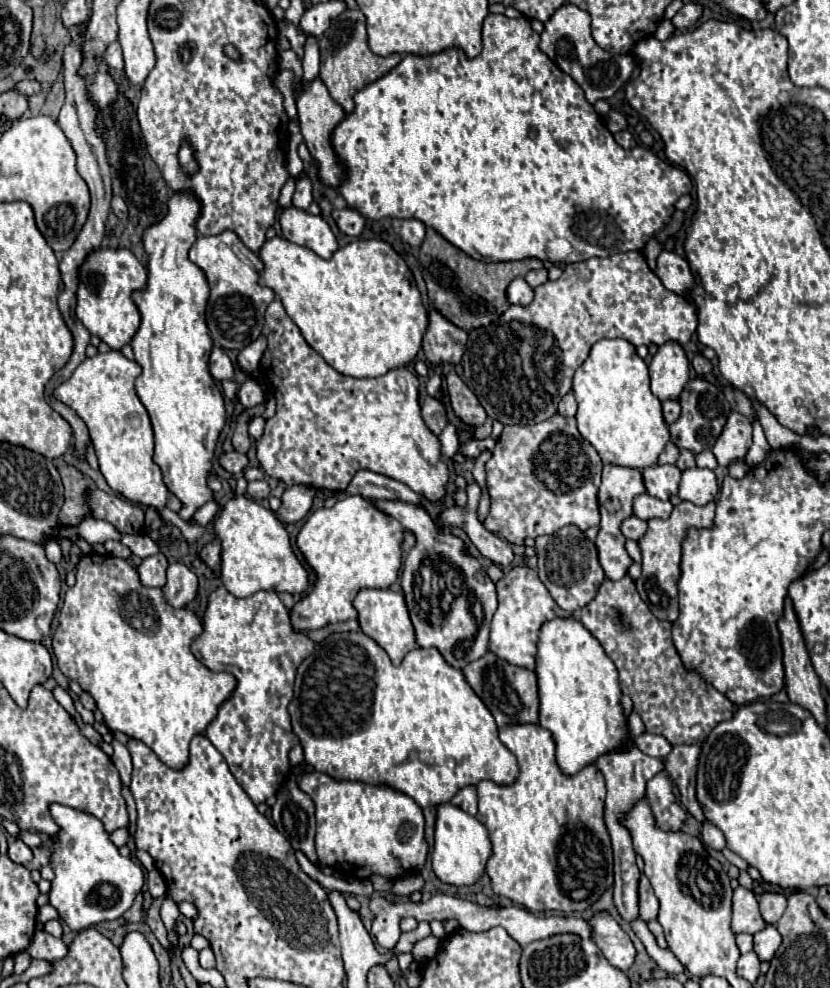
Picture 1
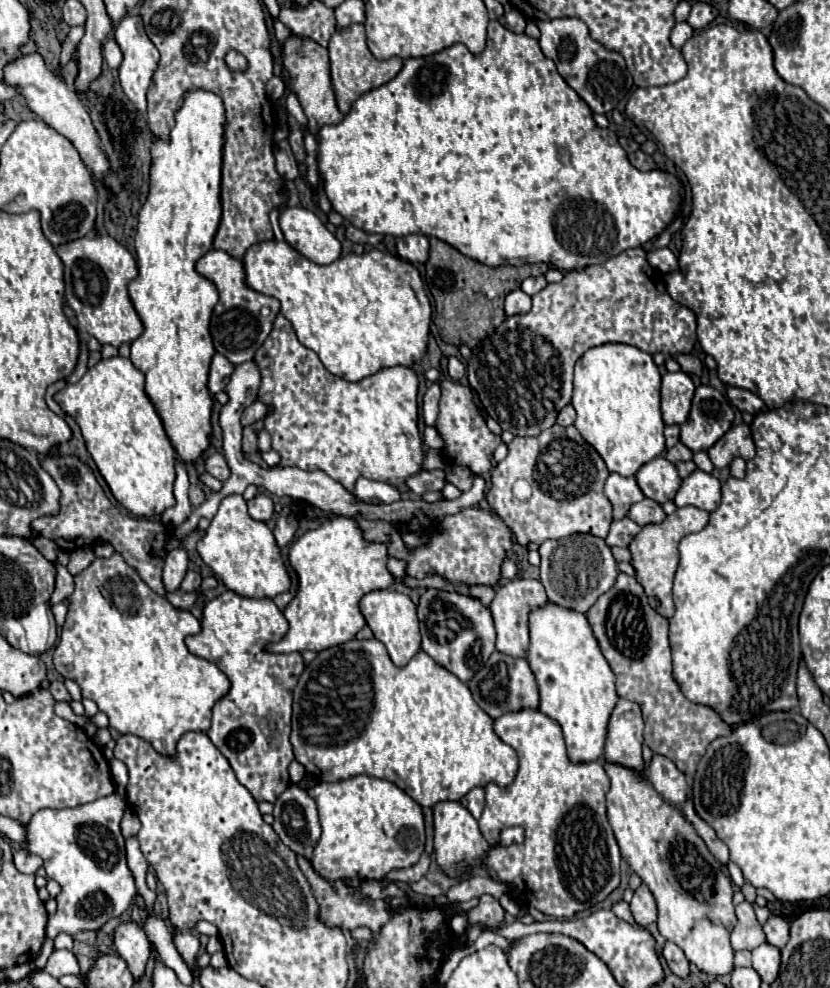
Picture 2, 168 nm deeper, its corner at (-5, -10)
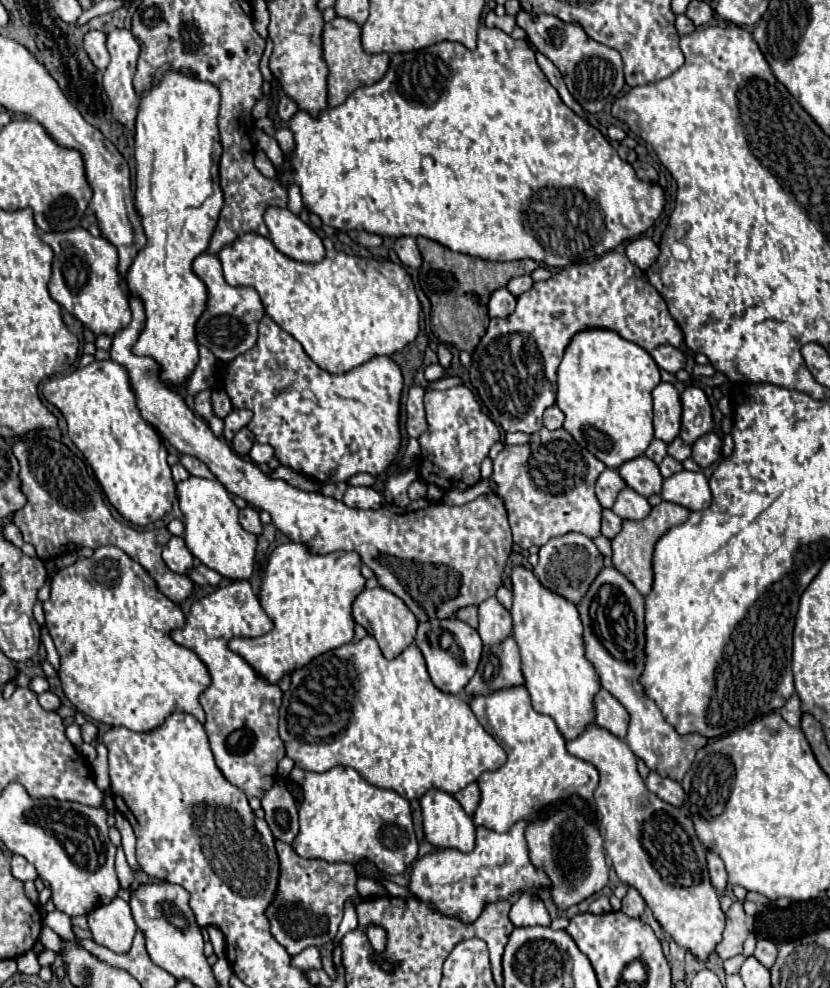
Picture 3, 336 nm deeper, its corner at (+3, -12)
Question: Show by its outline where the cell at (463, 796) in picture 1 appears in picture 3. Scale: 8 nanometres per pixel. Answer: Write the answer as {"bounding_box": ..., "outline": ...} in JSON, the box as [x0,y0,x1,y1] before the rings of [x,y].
{"bounding_box":[454,782,480,816],"outline":[[[472,782],[466,788],[462,788],[460,792],[456,792],[454,798],[462,804],[462,808],[466,810],[468,816],[474,816],[476,808],[478,808],[478,802],[480,802],[480,788],[478,788],[476,782]]]}

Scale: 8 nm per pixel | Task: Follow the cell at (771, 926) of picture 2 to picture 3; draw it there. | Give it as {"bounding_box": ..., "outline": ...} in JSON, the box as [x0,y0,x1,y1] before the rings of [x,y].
{"bounding_box":[754,940,778,970],"outline":[[[758,940],[756,950],[754,950],[754,958],[762,966],[766,966],[770,970],[774,966],[774,962],[776,962],[776,954],[778,954],[778,950],[776,950],[774,942],[770,942],[770,940]]]}

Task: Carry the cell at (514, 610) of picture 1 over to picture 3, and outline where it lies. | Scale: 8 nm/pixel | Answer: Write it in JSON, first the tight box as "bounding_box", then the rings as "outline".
{"bounding_box":[478,596,512,644],"outline":[[[494,596],[478,606],[478,618],[478,634],[484,644],[500,644],[512,632],[512,616]]]}

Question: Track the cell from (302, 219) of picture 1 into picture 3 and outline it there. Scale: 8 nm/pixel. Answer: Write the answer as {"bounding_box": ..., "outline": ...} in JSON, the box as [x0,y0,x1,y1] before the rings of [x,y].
{"bounding_box":[264,206,324,262],"outline":[[[270,206],[264,212],[264,222],[270,230],[270,240],[282,254],[298,262],[318,262],[324,258],[322,238],[288,208]]]}

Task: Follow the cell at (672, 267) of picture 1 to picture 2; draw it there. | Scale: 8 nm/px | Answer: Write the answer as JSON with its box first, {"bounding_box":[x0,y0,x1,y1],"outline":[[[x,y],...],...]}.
{"bounding_box":[648,248,680,272],"outline":[[[668,248],[648,252],[648,262],[650,262],[656,270],[660,270],[660,272],[680,272],[678,258],[676,258]]]}

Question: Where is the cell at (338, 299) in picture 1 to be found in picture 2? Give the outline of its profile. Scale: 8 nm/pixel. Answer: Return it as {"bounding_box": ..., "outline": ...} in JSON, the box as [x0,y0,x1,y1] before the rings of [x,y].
{"bounding_box":[244,242,430,382],"outline":[[[260,242],[244,256],[246,284],[260,294],[274,296],[282,304],[282,314],[292,322],[298,340],[314,350],[328,372],[348,382],[360,382],[384,368],[414,366],[426,354],[430,334],[430,300],[424,292],[420,272],[414,264],[372,250],[366,254],[348,254],[328,266],[318,266],[296,252],[288,242]]]}

